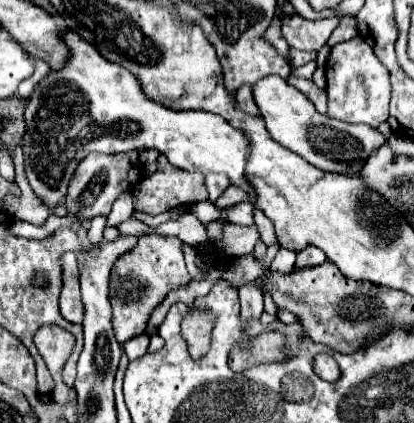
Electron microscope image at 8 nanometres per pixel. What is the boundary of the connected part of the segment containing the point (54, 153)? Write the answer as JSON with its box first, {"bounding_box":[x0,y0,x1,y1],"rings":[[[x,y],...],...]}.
{"bounding_box":[22,31,256,211],"rings":[[[68,31],[64,35],[64,41],[68,45],[70,57],[66,65],[60,71],[50,71],[32,91],[26,103],[24,121],[26,121],[26,133],[22,137],[22,149],[24,149],[24,167],[28,181],[36,193],[36,197],[54,211],[68,195],[68,183],[78,167],[78,163],[92,151],[98,153],[126,153],[126,151],[138,151],[138,149],[156,149],[160,153],[166,153],[168,161],[176,167],[182,167],[192,173],[226,173],[230,183],[244,189],[250,195],[250,201],[256,205],[256,191],[246,179],[246,163],[248,153],[252,151],[248,135],[242,129],[232,127],[224,117],[212,115],[208,111],[174,111],[164,105],[156,105],[154,101],[148,101],[144,93],[140,91],[140,83],[136,77],[120,65],[112,65],[110,61],[104,61],[100,53],[84,41],[74,31]]]}

